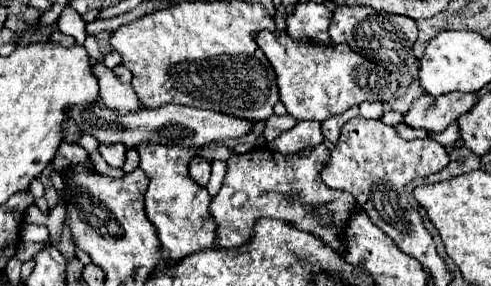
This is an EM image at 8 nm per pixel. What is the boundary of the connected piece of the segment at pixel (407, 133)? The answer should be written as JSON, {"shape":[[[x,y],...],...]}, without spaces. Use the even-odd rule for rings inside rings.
{"shape":[[[402,123],[400,127],[396,127],[396,131],[400,133],[400,137],[402,137],[402,139],[426,139],[426,137],[430,137],[430,133],[428,133],[428,131],[412,129],[412,127],[408,127],[406,123]]]}

